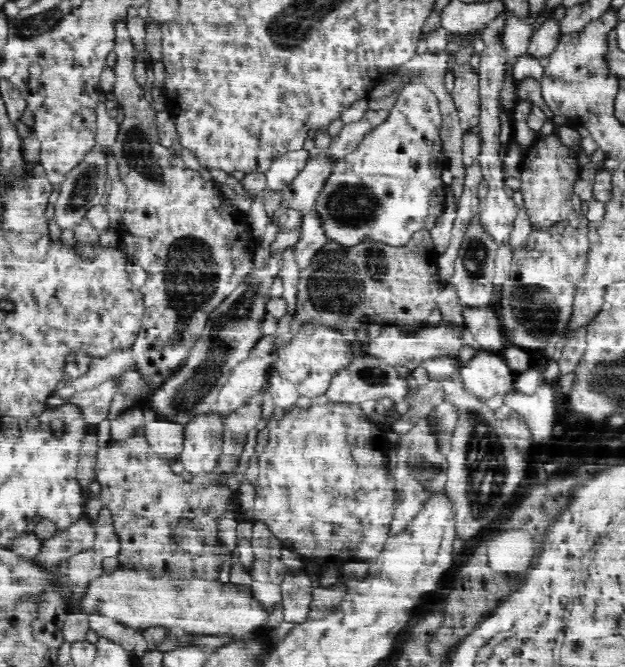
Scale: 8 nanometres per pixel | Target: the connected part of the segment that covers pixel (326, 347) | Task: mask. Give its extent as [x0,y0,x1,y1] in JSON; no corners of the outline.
[274,324,350,399]

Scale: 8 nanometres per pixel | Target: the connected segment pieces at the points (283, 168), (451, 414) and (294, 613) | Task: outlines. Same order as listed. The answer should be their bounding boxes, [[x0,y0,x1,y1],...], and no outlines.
[[265,152,308,191],[427,402,458,454],[281,569,314,622]]

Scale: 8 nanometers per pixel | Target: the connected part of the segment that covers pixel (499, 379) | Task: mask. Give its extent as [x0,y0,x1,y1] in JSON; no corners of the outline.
[458,348,514,400]

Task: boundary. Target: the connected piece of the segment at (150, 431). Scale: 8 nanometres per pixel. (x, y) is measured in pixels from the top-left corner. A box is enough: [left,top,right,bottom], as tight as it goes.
[141,418,184,462]

